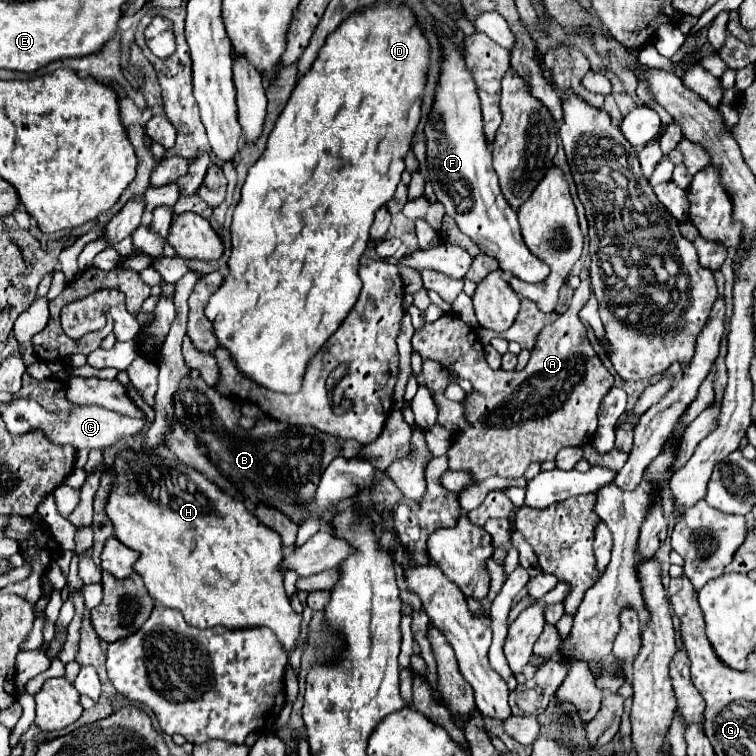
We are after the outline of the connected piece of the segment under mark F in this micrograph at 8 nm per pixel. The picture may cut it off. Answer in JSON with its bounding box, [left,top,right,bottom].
[425,41,549,283]

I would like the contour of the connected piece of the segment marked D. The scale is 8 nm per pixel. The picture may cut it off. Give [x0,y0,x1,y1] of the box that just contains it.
[205,3,431,393]

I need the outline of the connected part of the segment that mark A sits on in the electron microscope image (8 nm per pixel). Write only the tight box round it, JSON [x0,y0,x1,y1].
[411,269,613,483]

